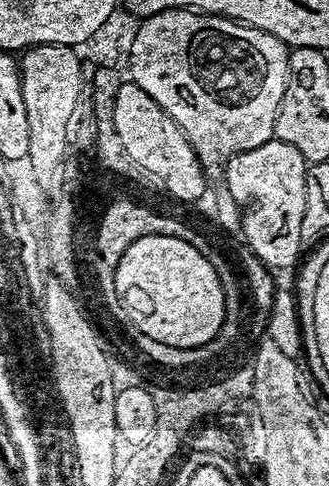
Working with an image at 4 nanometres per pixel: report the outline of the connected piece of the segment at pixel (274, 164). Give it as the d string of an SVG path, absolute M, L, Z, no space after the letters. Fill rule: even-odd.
M271 139L261 146L253 146L253 150L245 150L241 154L233 154L227 159L222 169L222 183L227 186L237 206L242 212L241 236L247 239L246 247L260 263L271 270L277 268L294 269L300 263L299 235L301 234L301 218L305 214L305 174L307 161L301 153L293 150L289 142Z

